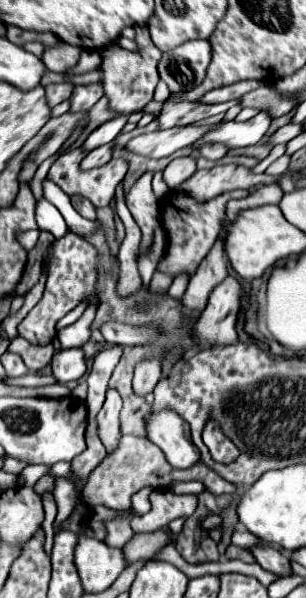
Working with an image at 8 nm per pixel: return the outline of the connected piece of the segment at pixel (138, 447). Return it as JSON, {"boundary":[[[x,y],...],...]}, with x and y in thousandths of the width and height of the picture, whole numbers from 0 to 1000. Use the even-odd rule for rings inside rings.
{"boundary":[[[402,727],[389,734],[389,744],[343,761],[343,768],[291,791],[291,801],[265,821],[271,838],[304,848],[304,844],[337,844],[363,851],[422,851],[428,844],[428,828],[448,824],[467,814],[507,814],[507,818],[552,818],[559,804],[657,804],[670,818],[696,828],[742,828],[768,824],[768,811],[716,798],[696,784],[670,781],[670,774],[644,774],[644,781],[624,781],[618,788],[565,788],[552,774],[539,774],[539,761],[513,751],[480,734],[435,731],[435,727]]]}

